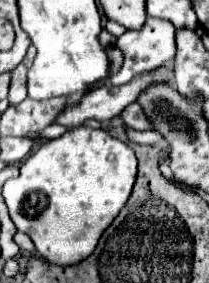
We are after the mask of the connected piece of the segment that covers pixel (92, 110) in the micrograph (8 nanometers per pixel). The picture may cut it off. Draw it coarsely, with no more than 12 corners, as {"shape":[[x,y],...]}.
{"shape":[[162,66],[134,76],[124,86],[94,88],[82,104],[66,108],[56,122],[80,126],[120,116],[154,84],[172,78]]}

